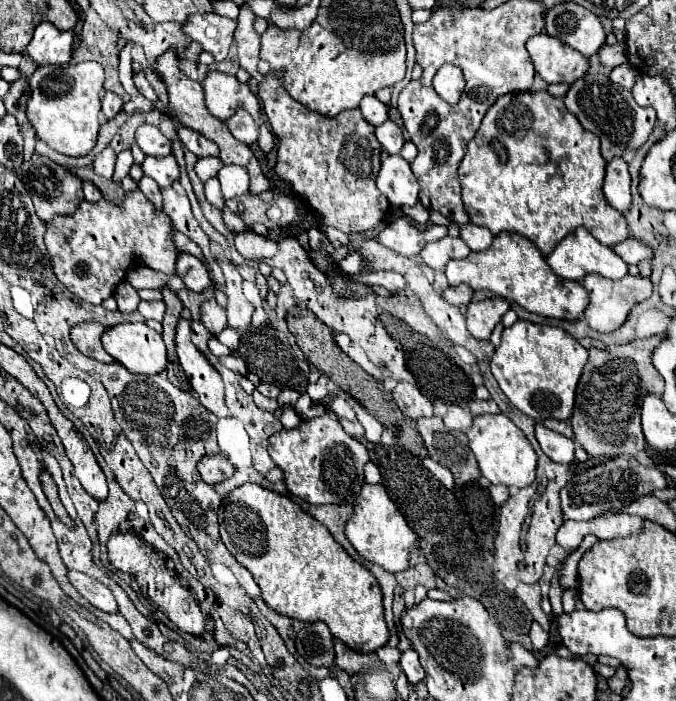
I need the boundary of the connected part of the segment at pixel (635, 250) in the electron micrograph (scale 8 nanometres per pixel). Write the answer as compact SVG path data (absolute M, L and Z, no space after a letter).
M623 240L615 246L611 246L615 254L619 254L623 258L625 264L637 264L641 260L649 260L651 258L651 250L647 250L647 246L641 246L637 240Z

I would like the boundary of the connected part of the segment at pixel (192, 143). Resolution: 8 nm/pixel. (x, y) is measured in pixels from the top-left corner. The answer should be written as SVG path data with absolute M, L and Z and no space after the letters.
M179 126L179 138L185 144L185 148L191 150L195 156L217 156L219 154L219 148L215 146L215 142L211 142L209 138L205 138L203 134L191 128Z

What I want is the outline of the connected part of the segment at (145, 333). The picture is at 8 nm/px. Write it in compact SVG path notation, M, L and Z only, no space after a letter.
M145 322L117 324L105 330L103 348L119 364L135 374L159 374L167 366L167 352L161 334Z

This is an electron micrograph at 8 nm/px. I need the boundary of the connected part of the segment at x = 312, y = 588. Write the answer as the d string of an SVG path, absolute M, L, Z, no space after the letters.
M243 484L229 492L219 506L219 532L227 550L243 564L261 588L261 596L267 606L279 614L303 620L303 622L325 622L335 638L345 642L357 652L375 652L385 646L389 632L383 618L383 596L375 576L355 562L329 534L329 530L319 524L313 516L301 510L289 496L267 490L259 484Z

